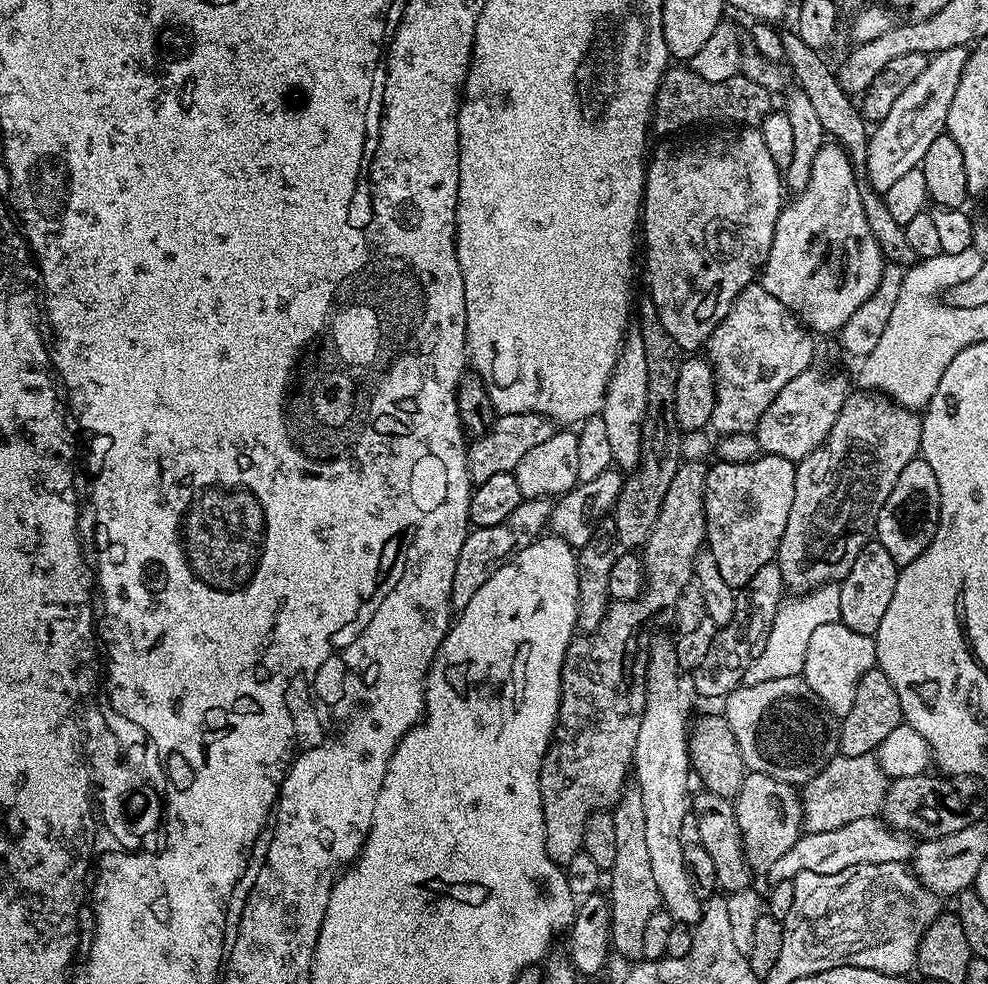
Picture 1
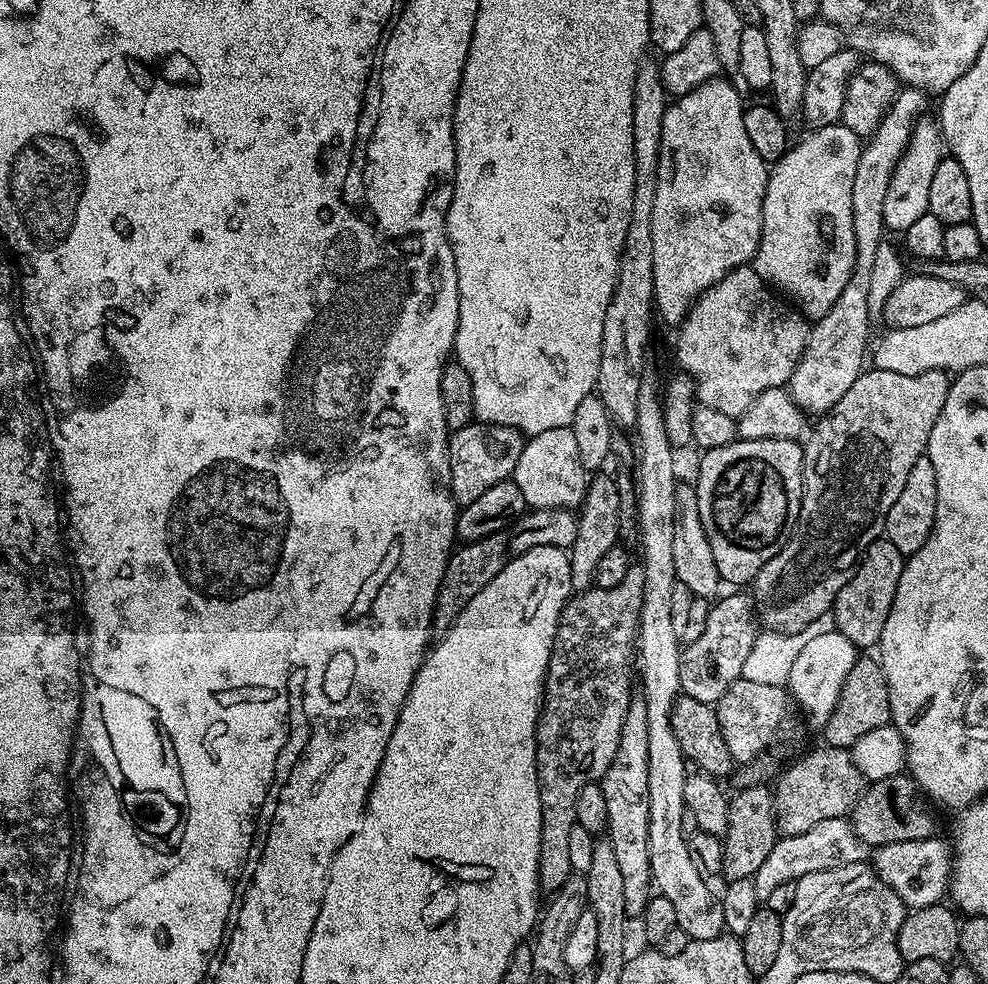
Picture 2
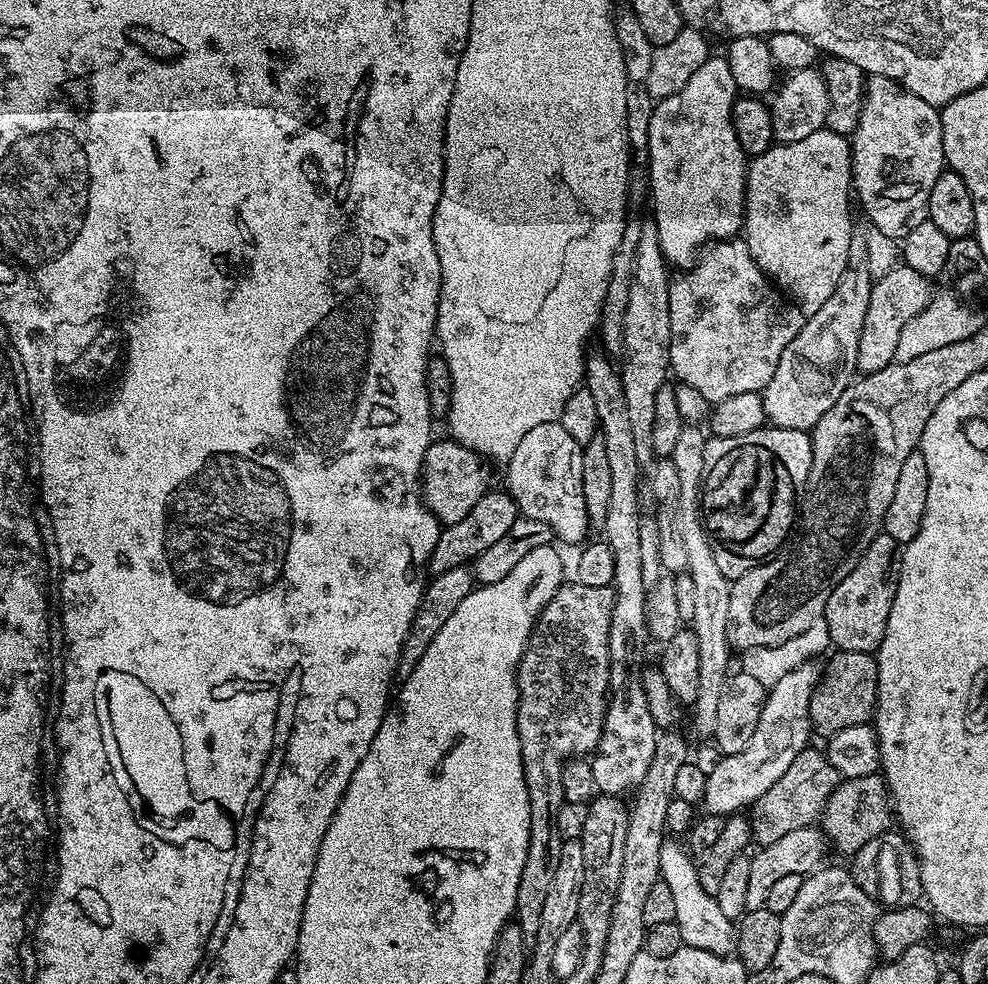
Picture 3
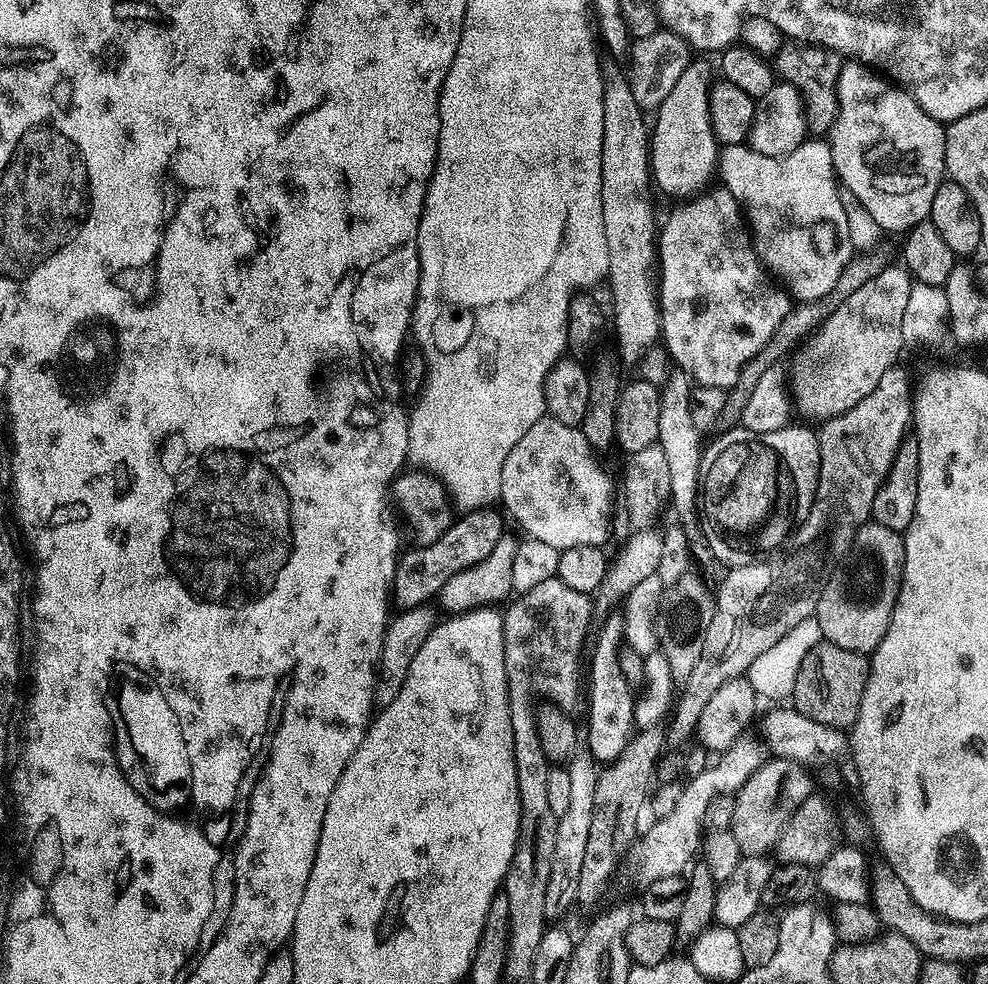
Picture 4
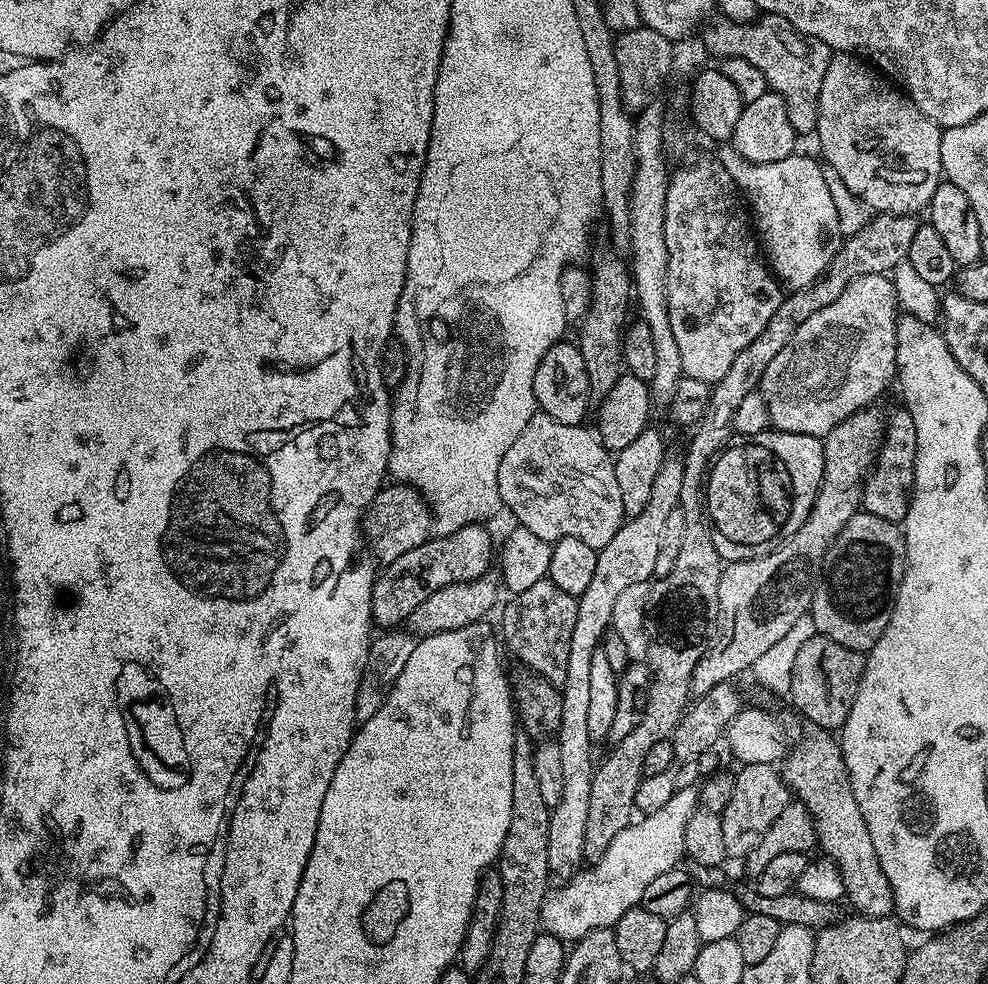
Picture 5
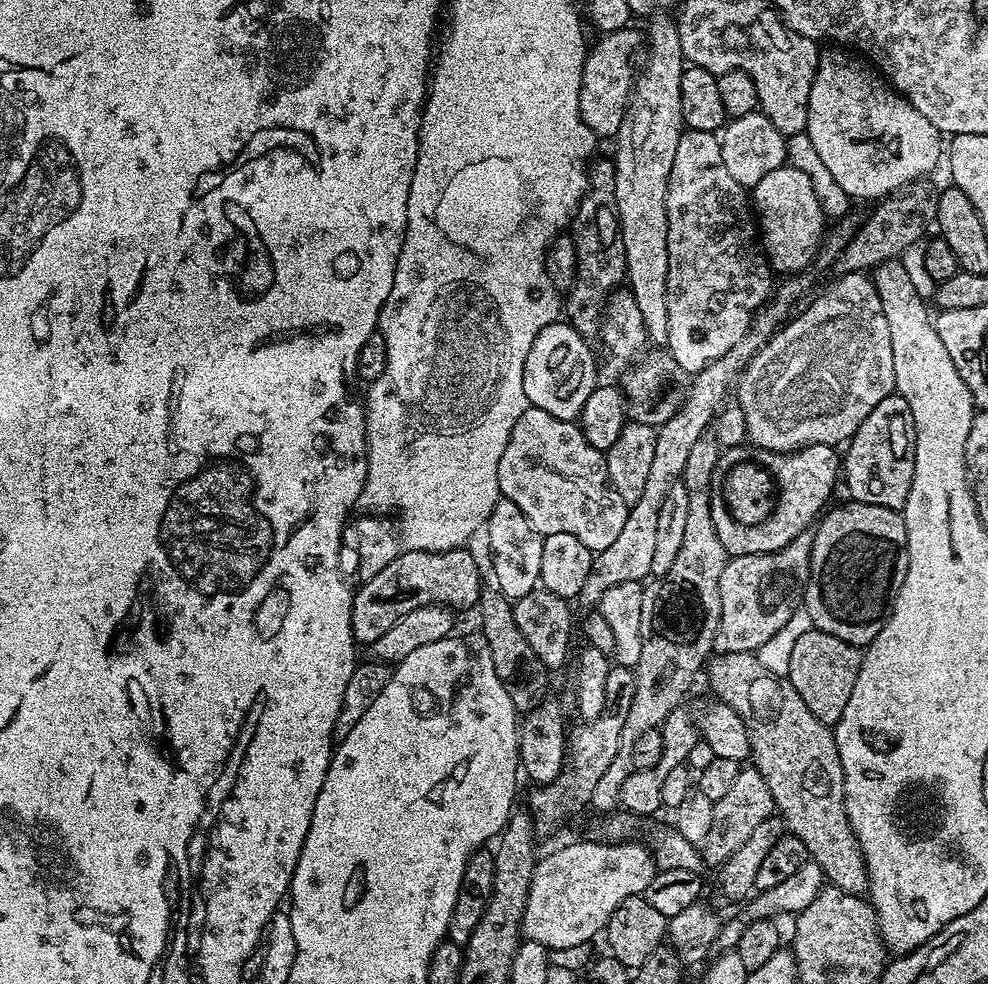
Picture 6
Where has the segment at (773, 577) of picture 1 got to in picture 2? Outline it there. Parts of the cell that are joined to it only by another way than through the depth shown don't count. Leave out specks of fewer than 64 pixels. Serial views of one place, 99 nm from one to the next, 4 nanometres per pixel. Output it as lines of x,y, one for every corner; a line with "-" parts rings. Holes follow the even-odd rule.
744,590
733,592
736,592
733,596
721,595
711,605
713,608
703,617
705,630
697,639
685,643
680,653
681,693
713,706
719,704
735,680
741,679
742,666
746,658
750,658
750,650
754,650
758,635
756,605
751,595

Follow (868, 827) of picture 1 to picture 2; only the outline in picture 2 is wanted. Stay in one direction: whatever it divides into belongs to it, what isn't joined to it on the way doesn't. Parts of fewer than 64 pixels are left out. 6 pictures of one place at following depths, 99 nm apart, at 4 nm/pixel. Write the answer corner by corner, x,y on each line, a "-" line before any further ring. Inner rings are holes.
826,818
826,822
818,822
818,826
806,830
806,834
780,836
774,850
770,850
769,856
766,857
766,862
762,862
762,866
758,866
756,871
756,899
766,902
777,886
801,880
811,872
830,870
843,864
861,863
865,859
864,852
866,853
865,844
856,837
851,823
844,818

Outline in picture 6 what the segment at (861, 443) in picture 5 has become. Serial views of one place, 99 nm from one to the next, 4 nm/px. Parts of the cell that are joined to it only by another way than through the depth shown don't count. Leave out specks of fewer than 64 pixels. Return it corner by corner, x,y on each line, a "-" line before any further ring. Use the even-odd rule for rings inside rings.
806,531
798,534
798,538
794,538
786,546
773,552
746,554
729,559
720,579
720,625
716,631
714,645
717,653
750,652
754,654
762,646
762,642
768,642
786,624
786,618
790,618
790,614
794,614
801,603
804,588
808,584
811,549
812,532

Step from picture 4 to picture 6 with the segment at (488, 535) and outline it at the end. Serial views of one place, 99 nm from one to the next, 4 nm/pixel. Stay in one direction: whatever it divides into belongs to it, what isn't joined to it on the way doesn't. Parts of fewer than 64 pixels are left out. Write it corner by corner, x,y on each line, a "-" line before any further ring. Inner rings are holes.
467,547
451,548
445,552
404,550
394,558
394,562
390,562
390,566
378,570
374,578
363,581
359,585
361,588
355,589
350,614
357,645
369,646
394,626
398,618
422,606
442,604
453,610
475,609
482,591
480,568
468,551

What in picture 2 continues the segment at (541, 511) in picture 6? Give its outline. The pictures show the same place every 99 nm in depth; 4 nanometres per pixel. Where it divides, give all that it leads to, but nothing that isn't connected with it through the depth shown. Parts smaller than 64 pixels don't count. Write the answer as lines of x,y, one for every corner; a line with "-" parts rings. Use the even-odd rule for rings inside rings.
571,427
542,430
542,434
527,437
511,479
515,480
518,490
522,490
522,498
529,509
579,509
590,476
578,458
578,442

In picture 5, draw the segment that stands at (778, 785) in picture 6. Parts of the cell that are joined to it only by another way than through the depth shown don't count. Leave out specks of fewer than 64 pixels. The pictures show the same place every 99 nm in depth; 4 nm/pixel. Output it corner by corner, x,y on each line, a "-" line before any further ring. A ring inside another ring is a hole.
812,730
805,740
795,744
796,741
782,761
784,785
788,787
789,793
804,805
804,809
810,813
812,821
816,823
816,843
819,851
831,859
840,871
847,902
849,900
856,907
853,909
862,916
892,916
894,909
890,882
886,882
886,874
882,874
878,854
874,854
874,842
870,842
870,830
866,830
866,818
862,818
862,810
858,810
854,790
850,790
850,774
846,770
839,739
831,731

